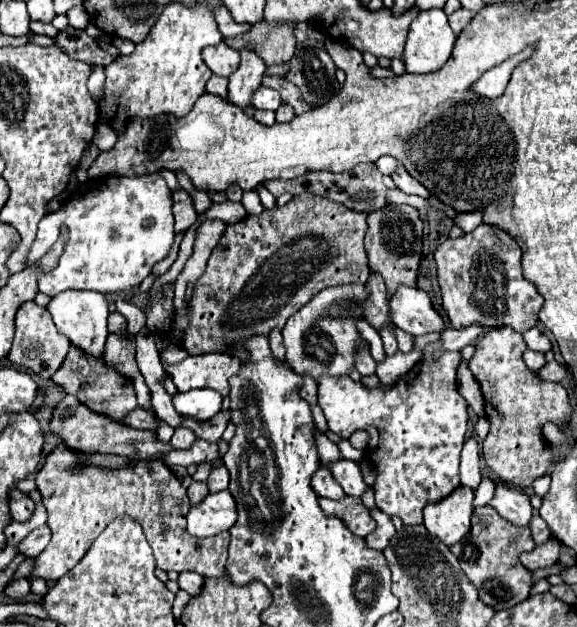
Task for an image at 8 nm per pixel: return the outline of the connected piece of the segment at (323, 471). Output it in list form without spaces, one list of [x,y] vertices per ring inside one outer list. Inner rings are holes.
[[[320,468],[314,478],[312,478],[312,488],[316,490],[318,496],[322,498],[330,498],[330,500],[342,500],[346,494],[342,490],[342,486],[336,482],[336,478],[332,476],[332,472],[328,468]]]

